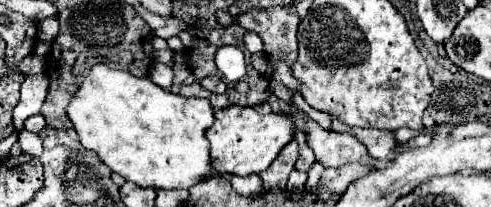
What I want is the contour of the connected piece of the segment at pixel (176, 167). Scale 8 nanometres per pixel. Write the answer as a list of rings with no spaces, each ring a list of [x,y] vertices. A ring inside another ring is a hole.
[[[100,62],[90,68],[80,90],[72,98],[68,118],[72,120],[86,150],[96,152],[112,172],[138,186],[190,190],[214,172],[210,144],[206,140],[206,130],[214,124],[214,112],[206,98],[184,98],[160,88],[150,78],[136,78],[126,70],[110,68],[108,64]]]

